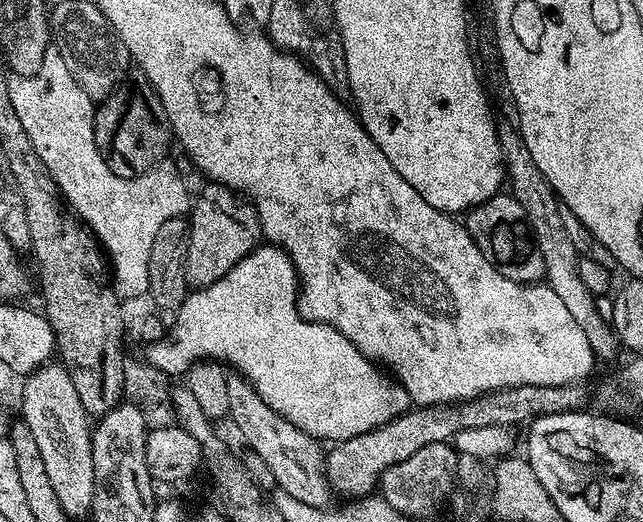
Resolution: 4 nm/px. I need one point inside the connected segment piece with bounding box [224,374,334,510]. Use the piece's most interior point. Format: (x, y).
(295, 458)

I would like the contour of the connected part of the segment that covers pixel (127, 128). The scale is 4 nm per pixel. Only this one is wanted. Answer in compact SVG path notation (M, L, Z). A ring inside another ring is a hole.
M143 86L128 100L120 121L116 124L116 133L112 136L112 154L110 165L113 171L122 176L140 176L150 171L165 159L168 147L173 147L174 137L166 110L152 87Z

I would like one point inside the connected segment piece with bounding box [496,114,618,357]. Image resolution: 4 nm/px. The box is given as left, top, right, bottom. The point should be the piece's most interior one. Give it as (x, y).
(563, 271)

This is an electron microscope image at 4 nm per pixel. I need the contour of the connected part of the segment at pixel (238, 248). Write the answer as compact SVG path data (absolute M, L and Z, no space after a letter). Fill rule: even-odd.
M215 182L205 183L200 197L195 197L190 208L190 223L188 225L188 240L183 249L186 254L184 261L184 279L188 281L193 289L206 288L218 282L229 270L236 265L246 254L252 252L253 248L261 243L262 233L260 231L260 219L255 208L243 195L237 194L224 184Z

